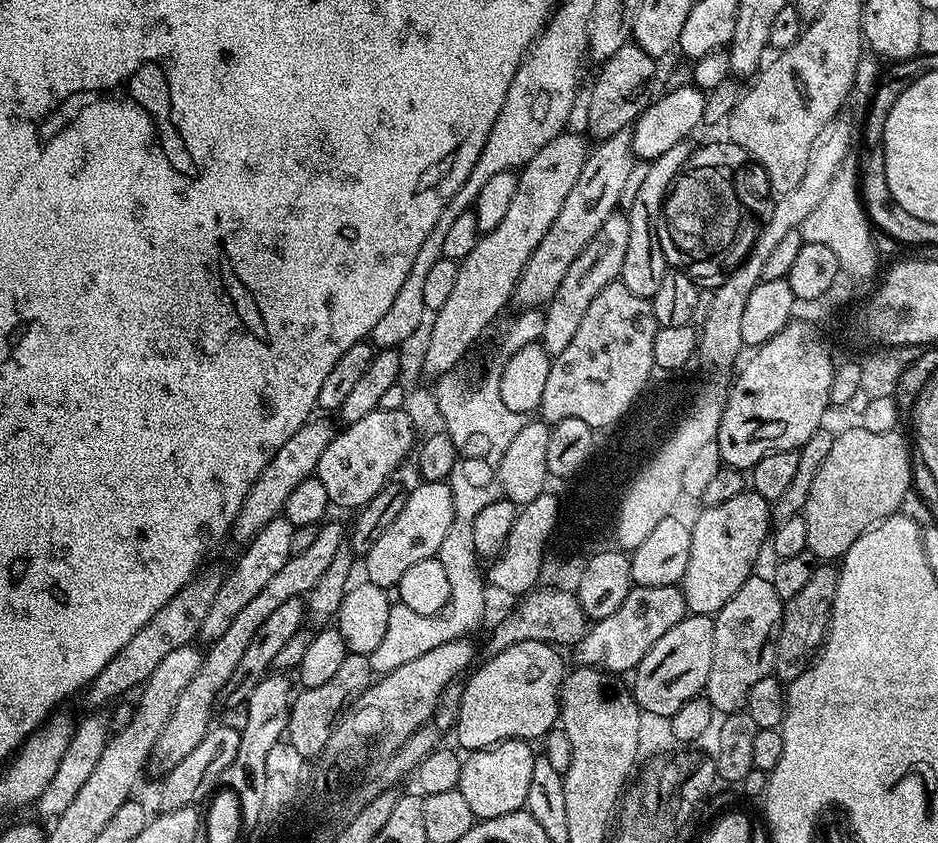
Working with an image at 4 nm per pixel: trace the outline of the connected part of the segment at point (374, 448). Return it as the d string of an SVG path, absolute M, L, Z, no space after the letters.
M381 408L374 409L370 414L366 414L366 418L358 418L358 422L353 424L344 424L343 427L333 435L330 446L326 446L326 450L322 450L322 458L318 458L318 466L314 475L319 478L322 482L323 488L326 490L328 495L329 505L335 506L336 504L340 508L353 508L353 510L359 510L367 506L368 503L374 498L379 491L382 491L384 485L389 483L393 479L392 476L396 472L396 467L403 462L404 459L409 459L410 453L413 451L414 445L417 443L418 435L416 436L416 428L412 425L412 420L407 416L407 411L404 408L399 408L398 410L382 410Z

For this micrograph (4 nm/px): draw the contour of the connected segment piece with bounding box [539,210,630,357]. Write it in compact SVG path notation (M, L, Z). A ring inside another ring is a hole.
M617 210L606 218L606 222L602 222L602 230L598 230L598 234L594 234L594 238L586 242L582 254L574 258L574 263L571 264L570 270L566 270L558 290L554 290L554 298L548 301L542 312L544 325L539 343L550 357L562 354L562 350L566 350L570 338L574 338L578 325L586 315L590 302L594 302L594 298L598 298L598 294L602 294L606 286L619 281L622 261L626 258L626 246L629 242L630 222L623 211Z

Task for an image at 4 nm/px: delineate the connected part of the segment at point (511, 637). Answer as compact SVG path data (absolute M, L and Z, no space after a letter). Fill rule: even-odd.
M555 586L542 588L527 593L517 603L521 604L517 606L516 612L510 613L489 634L484 648L482 644L482 652L485 657L490 657L502 650L506 650L506 646L514 646L518 642L526 642L527 640L543 640L553 646L561 646L560 644L572 646L575 645L576 641L583 638L590 627L590 621L584 615L575 592L567 592Z

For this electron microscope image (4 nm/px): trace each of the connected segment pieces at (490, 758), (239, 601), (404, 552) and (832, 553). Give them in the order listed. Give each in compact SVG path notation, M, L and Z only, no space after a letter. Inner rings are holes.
M503 740L492 748L477 748L460 765L460 793L470 805L477 821L498 818L502 814L519 812L524 808L530 790L530 777L534 775L537 753L526 740Z
M281 514L266 522L266 526L258 530L256 537L247 541L245 548L248 549L237 558L232 573L221 579L218 594L214 594L214 602L206 614L206 622L202 622L199 634L201 641L211 642L222 638L222 633L230 626L230 622L234 622L235 616L261 592L262 586L266 586L266 582L270 582L274 574L278 574L278 570L282 570L282 566L286 566L294 551L290 546L292 531L292 524Z
M426 480L417 485L416 489L407 493L402 512L362 557L364 572L368 575L365 576L367 583L385 590L395 589L402 574L406 573L410 566L439 553L442 538L446 538L446 533L450 531L450 522L454 522L452 487L442 480Z
M853 426L836 436L834 446L830 446L830 454L826 454L826 462L822 462L822 466L818 466L818 474L814 474L802 513L806 522L807 551L815 554L817 561L839 561L848 553L850 546L858 542L862 533L869 532L880 521L901 511L900 503L910 496L912 488L912 452L909 441L907 444L900 435L899 431L874 434L871 430Z

